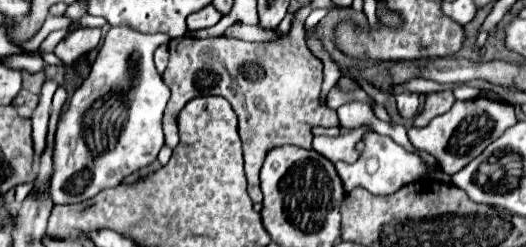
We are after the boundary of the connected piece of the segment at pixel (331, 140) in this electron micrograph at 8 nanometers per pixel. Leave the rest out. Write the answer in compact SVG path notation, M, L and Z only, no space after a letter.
M360 126L336 137L315 136L312 148L332 163L342 160L342 162L352 164L359 158L358 142L362 142L364 134L368 132L372 132L370 126Z

